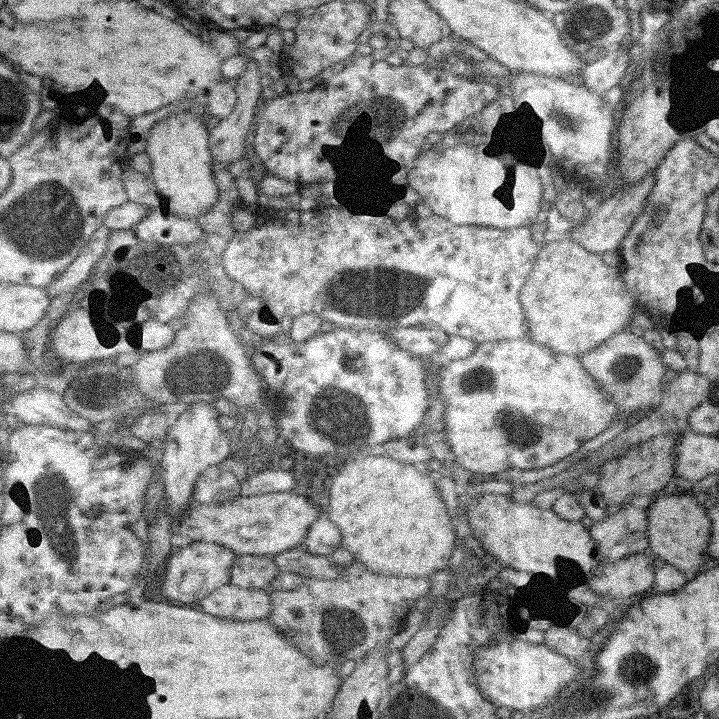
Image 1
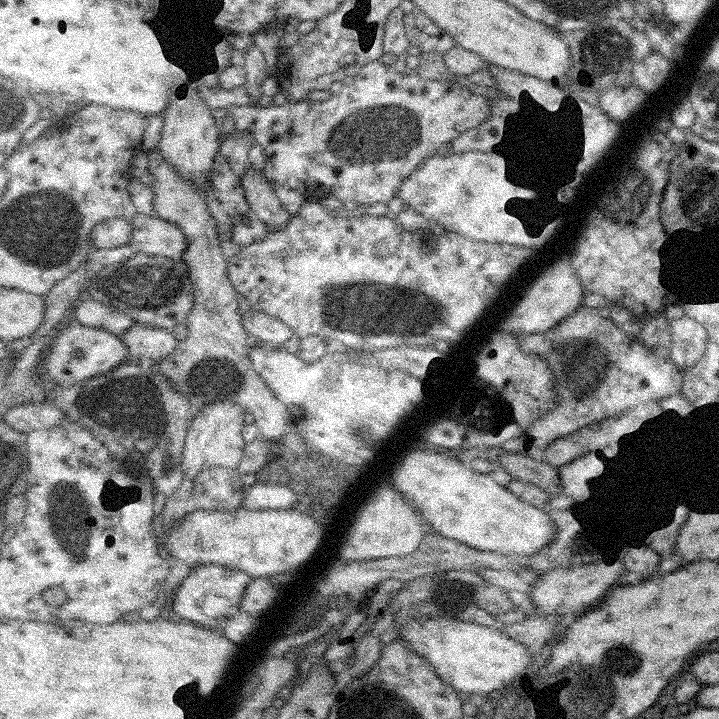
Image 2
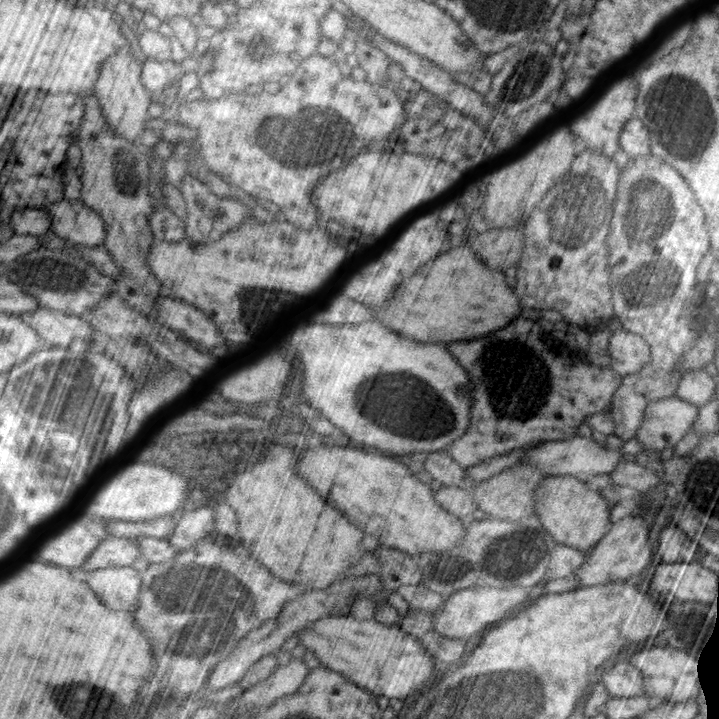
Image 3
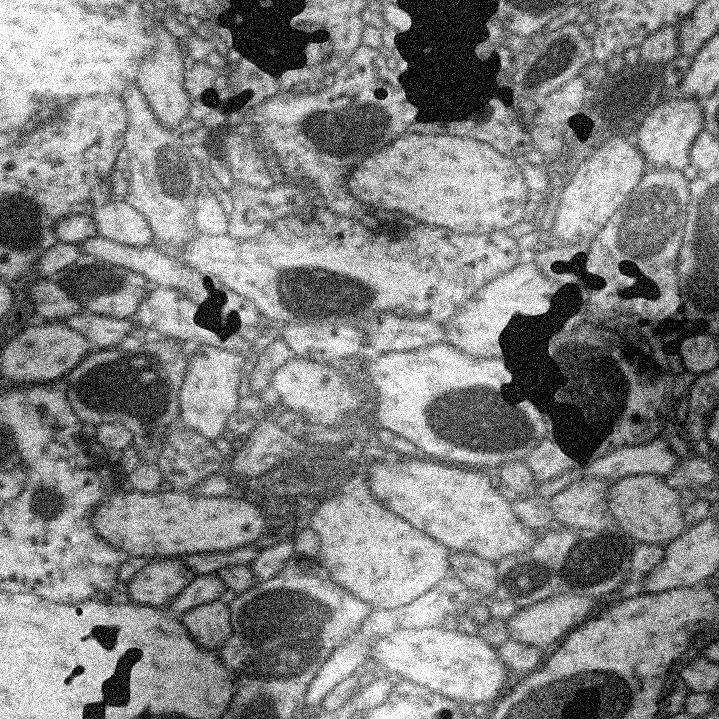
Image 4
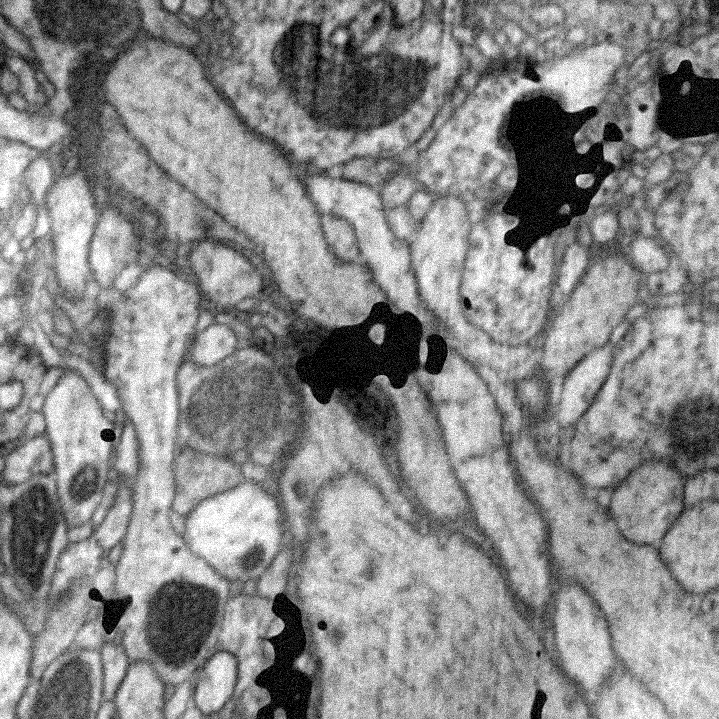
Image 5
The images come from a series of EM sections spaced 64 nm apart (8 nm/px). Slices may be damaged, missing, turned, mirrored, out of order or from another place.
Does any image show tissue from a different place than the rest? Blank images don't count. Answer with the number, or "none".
5

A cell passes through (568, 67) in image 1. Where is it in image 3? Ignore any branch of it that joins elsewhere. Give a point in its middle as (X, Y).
(390, 7)

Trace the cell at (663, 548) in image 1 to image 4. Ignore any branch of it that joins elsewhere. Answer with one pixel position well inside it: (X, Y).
(643, 506)

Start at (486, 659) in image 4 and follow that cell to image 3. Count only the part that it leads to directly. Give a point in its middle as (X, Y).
(386, 660)

